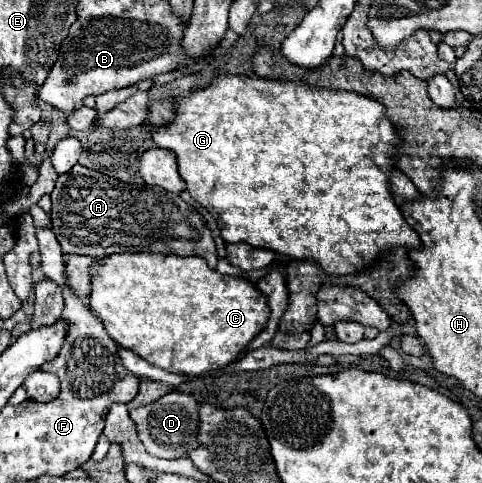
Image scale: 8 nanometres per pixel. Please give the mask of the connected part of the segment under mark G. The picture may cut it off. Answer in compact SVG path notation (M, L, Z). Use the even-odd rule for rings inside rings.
M217 76L207 88L195 90L189 96L183 96L179 104L175 104L175 116L169 124L155 126L151 130L151 142L159 148L171 150L177 158L179 176L187 182L187 192L207 208L219 224L221 238L227 244L247 242L255 248L267 248L295 260L315 260L321 268L329 274L355 274L369 266L381 250L391 246L405 246L405 248L419 248L417 232L405 222L401 210L395 206L391 192L387 188L387 172L395 168L391 160L387 160L387 148L395 144L395 128L387 124L387 116L383 116L383 106L377 100L361 96L357 92L343 92L331 88L309 86L301 82L289 80L269 80L269 78L251 78L251 76Z

